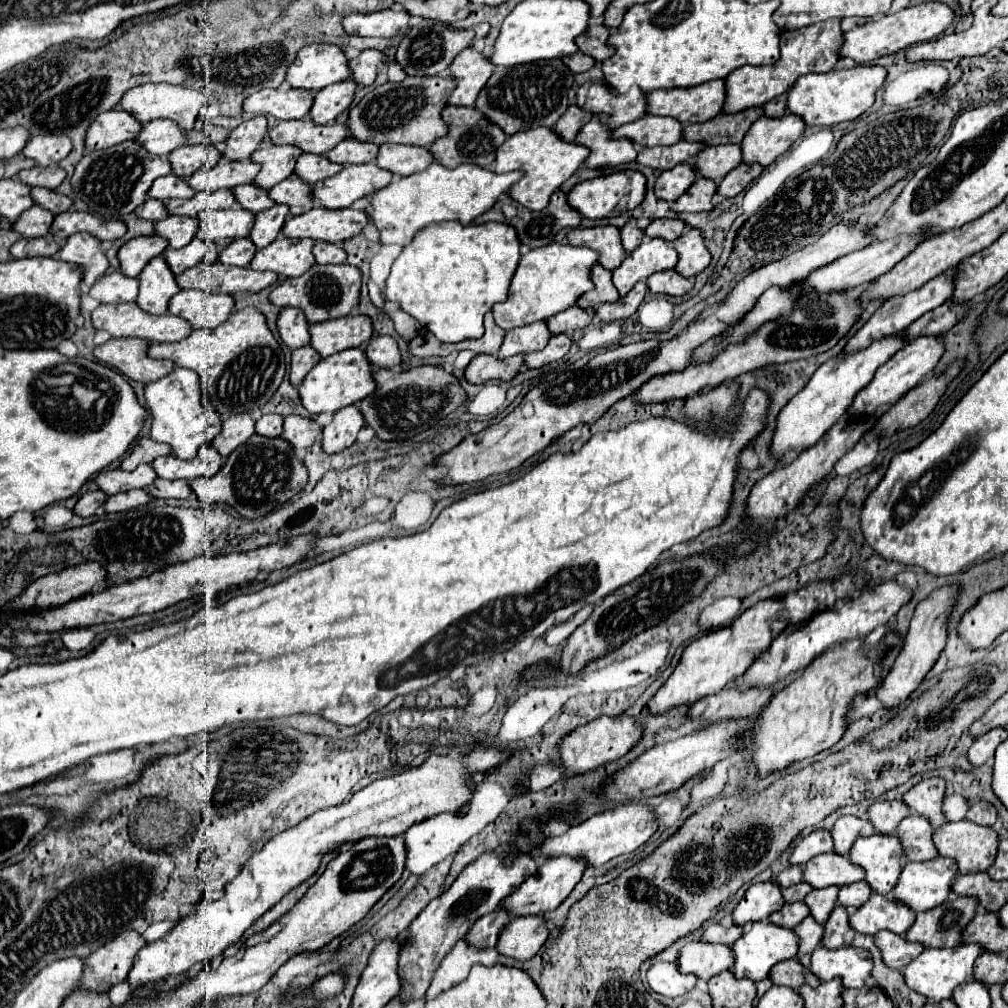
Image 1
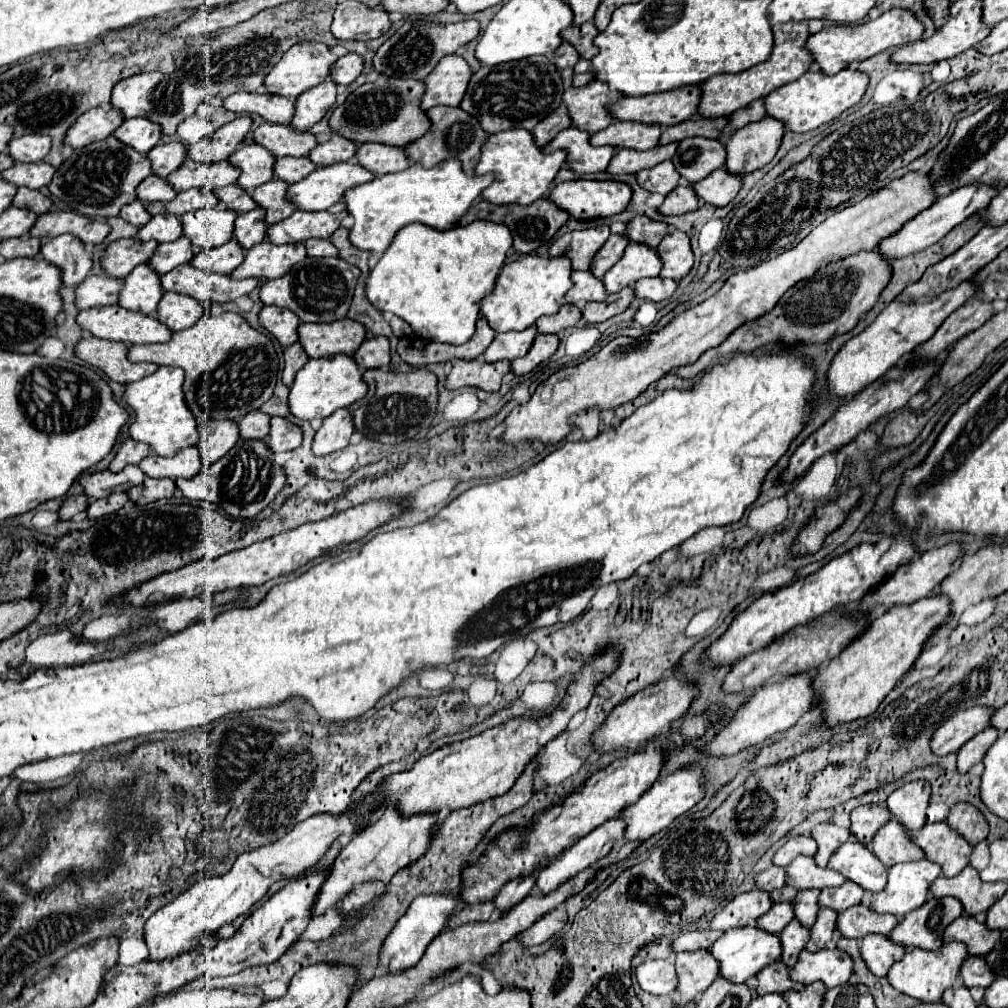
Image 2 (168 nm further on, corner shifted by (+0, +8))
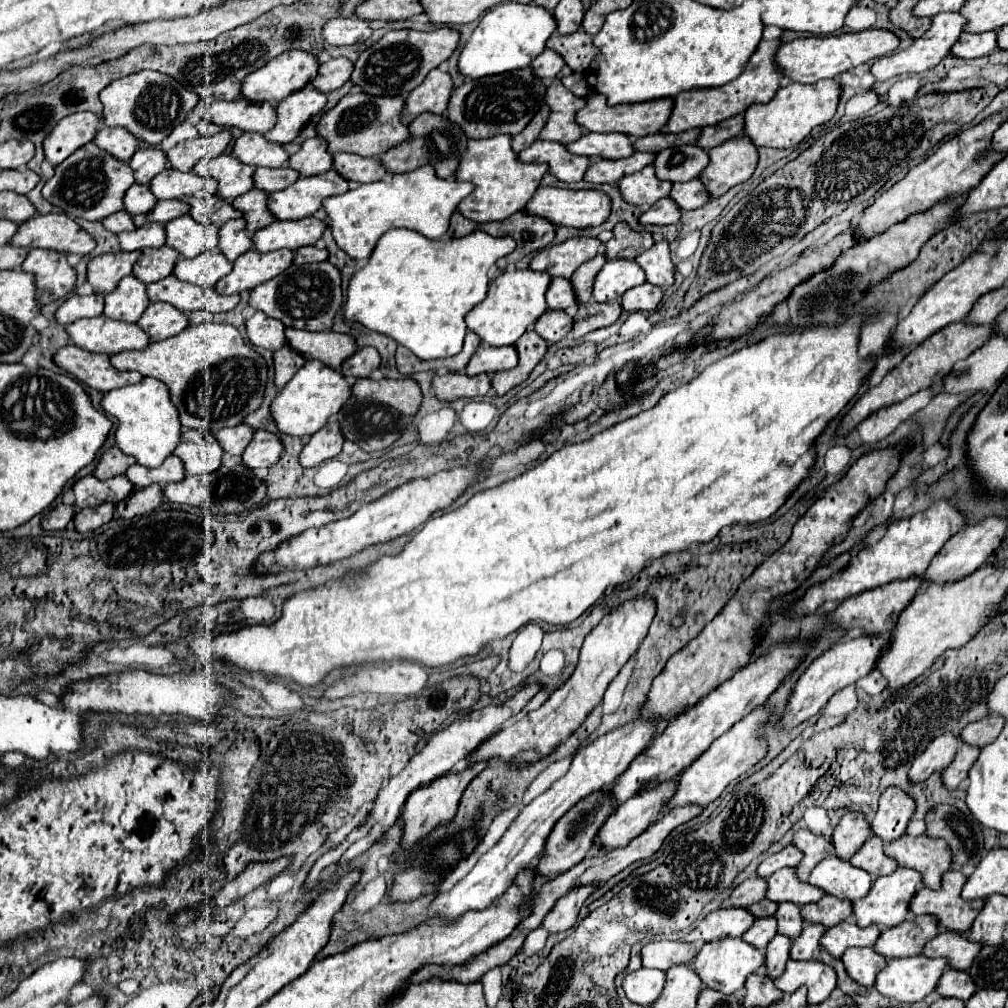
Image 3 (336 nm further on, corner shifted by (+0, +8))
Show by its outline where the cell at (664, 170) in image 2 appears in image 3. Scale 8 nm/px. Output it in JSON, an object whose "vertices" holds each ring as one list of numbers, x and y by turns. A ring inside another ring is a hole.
{"vertices":[[646,165,638,173,618,181,620,195,630,205,654,205,660,197,668,197,670,187,672,185,668,185,666,181,656,181,652,165]]}

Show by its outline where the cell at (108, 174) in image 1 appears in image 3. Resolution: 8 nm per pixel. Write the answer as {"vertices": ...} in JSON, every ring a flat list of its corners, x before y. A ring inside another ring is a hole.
{"vertices":[[88,143,74,151,68,159,64,159,56,169,54,177,46,181,42,195,52,205,62,207,66,213,74,217,82,217,86,221,102,221,104,217,122,211,122,197,126,189,134,183,132,169,124,161,116,161,108,157,108,153,96,149,96,145]]}

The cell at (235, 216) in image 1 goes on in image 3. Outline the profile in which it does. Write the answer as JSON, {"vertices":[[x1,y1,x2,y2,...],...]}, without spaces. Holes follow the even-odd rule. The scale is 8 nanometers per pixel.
{"vertices":[[184,215,166,223,166,245,176,249,182,257,194,259,202,251,216,247,216,225,196,225,192,217]]}

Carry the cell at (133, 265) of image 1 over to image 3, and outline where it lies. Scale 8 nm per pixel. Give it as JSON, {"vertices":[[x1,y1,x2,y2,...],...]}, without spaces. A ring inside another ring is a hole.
{"vertices":[[120,251,120,253,106,253,90,259,86,279,92,285,94,293,102,293,102,295,112,293,118,281,132,273,132,265,136,263,138,257,140,251,132,251,132,253]]}

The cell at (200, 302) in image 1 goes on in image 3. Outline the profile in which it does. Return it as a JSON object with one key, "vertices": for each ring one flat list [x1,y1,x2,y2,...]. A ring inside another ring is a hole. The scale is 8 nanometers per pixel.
{"vertices":[[150,303,136,325,150,337,150,343,156,343,178,335,188,325,188,319,178,309,172,309,172,305]]}

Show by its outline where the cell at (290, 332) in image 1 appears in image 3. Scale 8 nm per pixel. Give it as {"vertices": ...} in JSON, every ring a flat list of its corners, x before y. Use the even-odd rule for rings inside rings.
{"vertices":[[258,311,250,319,246,319,246,333,250,345,264,347,268,351,276,351,286,345,284,329,286,327,280,325,280,321,272,321,272,317]]}

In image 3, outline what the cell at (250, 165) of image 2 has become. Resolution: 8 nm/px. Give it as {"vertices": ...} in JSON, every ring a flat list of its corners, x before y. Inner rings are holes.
{"vertices":[[232,155,214,157,208,163,208,175,218,181,216,195,224,201,232,201,238,195,252,189,252,173,248,165,240,165,240,161,232,161]]}

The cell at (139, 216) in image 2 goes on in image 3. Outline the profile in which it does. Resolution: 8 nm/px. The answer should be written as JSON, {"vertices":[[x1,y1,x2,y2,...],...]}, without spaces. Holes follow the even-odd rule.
{"vertices":[[124,211,114,213,112,217,106,217,106,219,102,221,102,225,104,225,104,229,108,229,110,233,120,233,120,231,132,231,132,229,136,229,132,217,128,217,128,213,124,213]]}

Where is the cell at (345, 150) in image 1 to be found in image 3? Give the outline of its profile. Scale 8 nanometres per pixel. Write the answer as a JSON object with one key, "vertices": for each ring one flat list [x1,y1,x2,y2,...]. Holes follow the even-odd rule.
{"vertices":[[312,137,300,145,298,153,290,155,288,167,298,171,302,177,312,177,332,167,332,155,324,149,324,141,320,141,320,137]]}

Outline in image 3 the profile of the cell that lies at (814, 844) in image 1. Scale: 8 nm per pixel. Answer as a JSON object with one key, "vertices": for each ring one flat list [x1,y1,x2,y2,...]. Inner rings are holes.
{"vertices":[[792,845,784,847,782,851,766,857,760,867,756,869,756,875,762,879,768,879,774,871,782,869,782,867,796,867,800,863,800,853,796,853,796,849,792,849]]}

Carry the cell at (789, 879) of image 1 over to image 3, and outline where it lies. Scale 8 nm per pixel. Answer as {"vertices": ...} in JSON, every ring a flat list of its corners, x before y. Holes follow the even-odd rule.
{"vertices":[[750,877,744,883,740,883,728,897,730,907,748,907,752,903,758,903,764,899,764,885,766,881,760,881,760,877]]}

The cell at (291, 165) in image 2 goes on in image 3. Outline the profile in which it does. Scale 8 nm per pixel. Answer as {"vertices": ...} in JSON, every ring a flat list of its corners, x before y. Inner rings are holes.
{"vertices":[[278,167,278,169,256,169,252,179,254,179,254,189,274,193,282,191,284,187,292,185,300,175,294,169,288,167]]}

